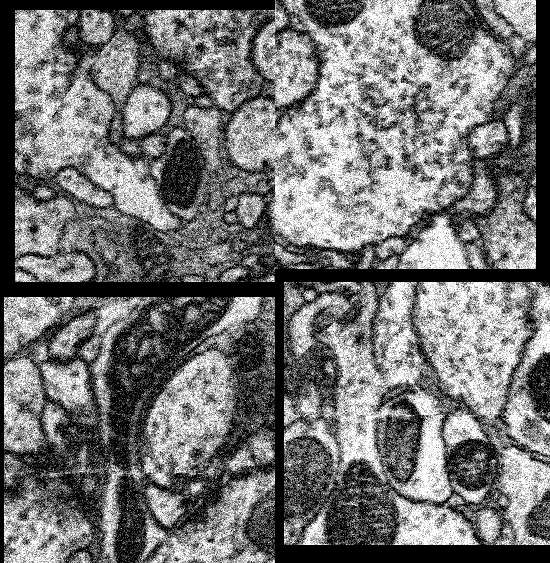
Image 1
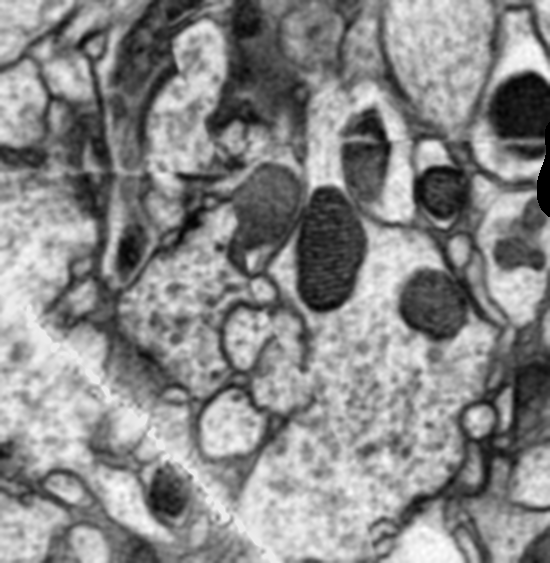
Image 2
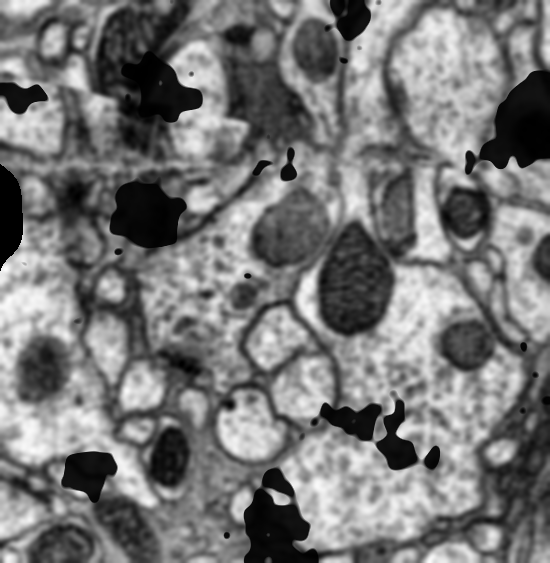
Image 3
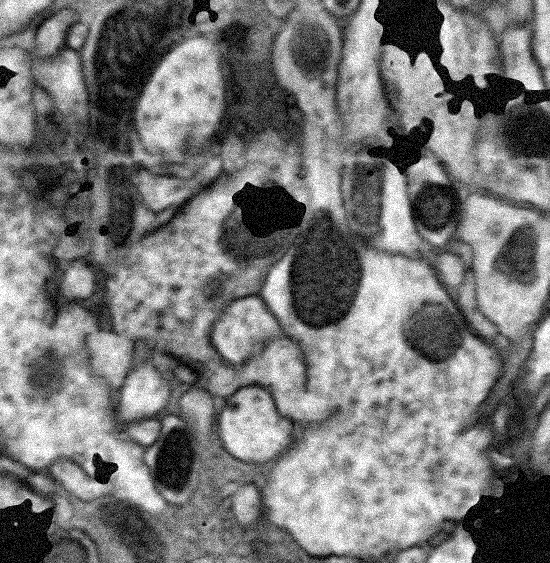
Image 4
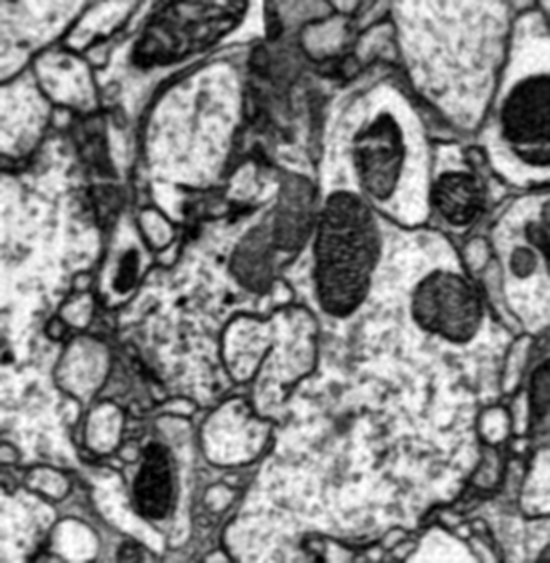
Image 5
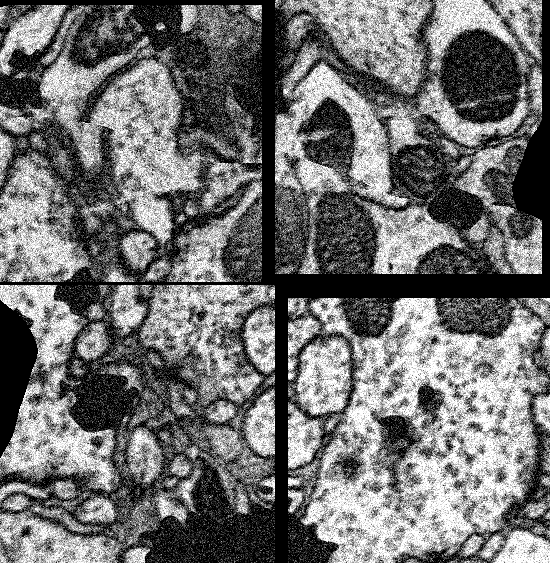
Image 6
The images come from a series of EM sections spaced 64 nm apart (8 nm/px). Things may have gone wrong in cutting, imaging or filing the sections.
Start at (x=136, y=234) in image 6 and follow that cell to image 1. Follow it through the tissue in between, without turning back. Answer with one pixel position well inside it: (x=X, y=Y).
(x=169, y=507)

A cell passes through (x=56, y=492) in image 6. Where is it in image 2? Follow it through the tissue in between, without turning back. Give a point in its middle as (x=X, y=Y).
(x=10, y=466)

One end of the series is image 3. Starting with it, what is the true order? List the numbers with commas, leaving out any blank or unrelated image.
3, 4, 1, 2, 5, 6

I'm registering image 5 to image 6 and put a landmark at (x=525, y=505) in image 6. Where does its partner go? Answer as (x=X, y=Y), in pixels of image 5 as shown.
(x=452, y=511)

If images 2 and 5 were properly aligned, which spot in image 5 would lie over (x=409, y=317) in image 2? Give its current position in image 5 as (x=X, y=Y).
(x=424, y=321)

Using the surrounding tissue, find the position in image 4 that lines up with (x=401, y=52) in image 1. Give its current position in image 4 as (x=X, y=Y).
(x=388, y=354)

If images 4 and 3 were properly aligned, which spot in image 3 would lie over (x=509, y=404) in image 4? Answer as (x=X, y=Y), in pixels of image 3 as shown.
(x=540, y=411)

